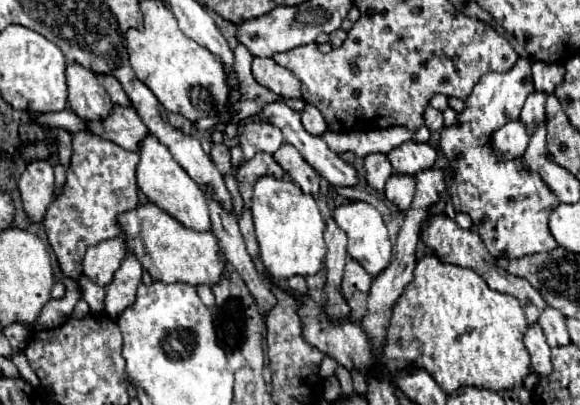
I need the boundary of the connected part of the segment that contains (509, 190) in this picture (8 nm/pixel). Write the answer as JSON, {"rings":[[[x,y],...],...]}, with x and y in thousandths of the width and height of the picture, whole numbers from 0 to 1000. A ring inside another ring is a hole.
{"rings":[[[895,146],[888,165],[871,180],[833,185],[802,249],[805,264],[791,284],[795,309],[767,314],[760,328],[760,373],[784,422],[774,457],[784,521],[812,531],[816,556],[822,556],[836,610],[853,640],[891,640],[960,610],[943,565],[943,536],[950,516],[964,506],[960,486],[922,437],[922,427],[909,427],[895,393],[874,402],[860,398],[843,353],[853,319],[895,289],[902,225],[922,225],[916,200],[916,146]]]}

